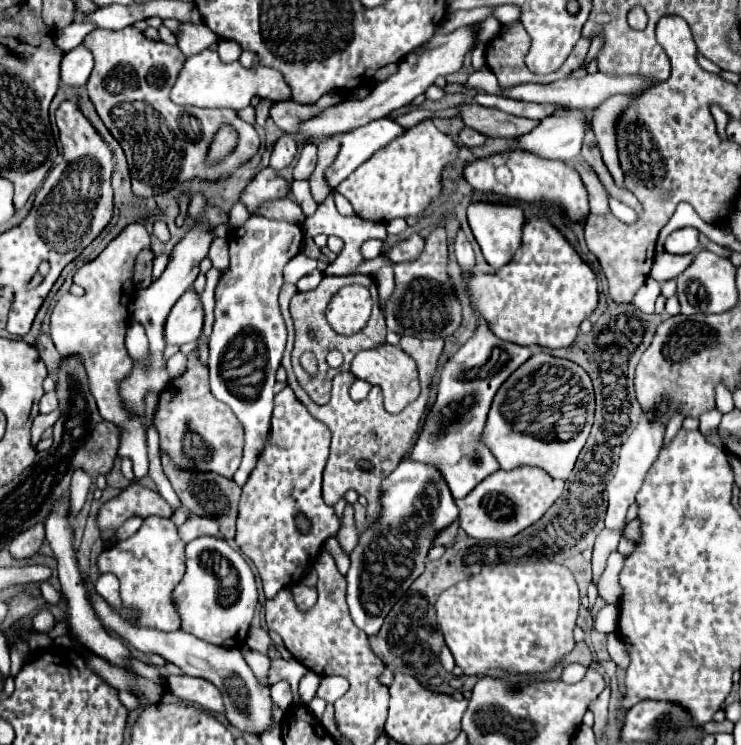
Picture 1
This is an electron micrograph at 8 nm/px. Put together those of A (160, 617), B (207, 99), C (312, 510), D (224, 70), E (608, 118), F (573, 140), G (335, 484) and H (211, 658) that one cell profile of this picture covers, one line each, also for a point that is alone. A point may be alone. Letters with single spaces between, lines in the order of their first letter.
A
B D
C
E
F
G
H

